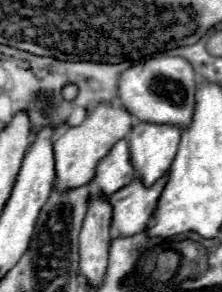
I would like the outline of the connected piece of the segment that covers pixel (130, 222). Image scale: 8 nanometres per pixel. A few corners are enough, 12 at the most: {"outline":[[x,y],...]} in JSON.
{"outline":[[136,175],[110,197],[112,223],[128,237],[148,227],[166,177]]}

